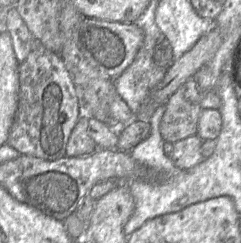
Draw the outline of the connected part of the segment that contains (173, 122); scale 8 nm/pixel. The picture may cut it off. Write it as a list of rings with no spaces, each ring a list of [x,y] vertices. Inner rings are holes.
[[[193,77],[170,96],[160,123],[165,142],[175,143],[197,134],[198,121],[203,110],[201,99],[202,91]]]

